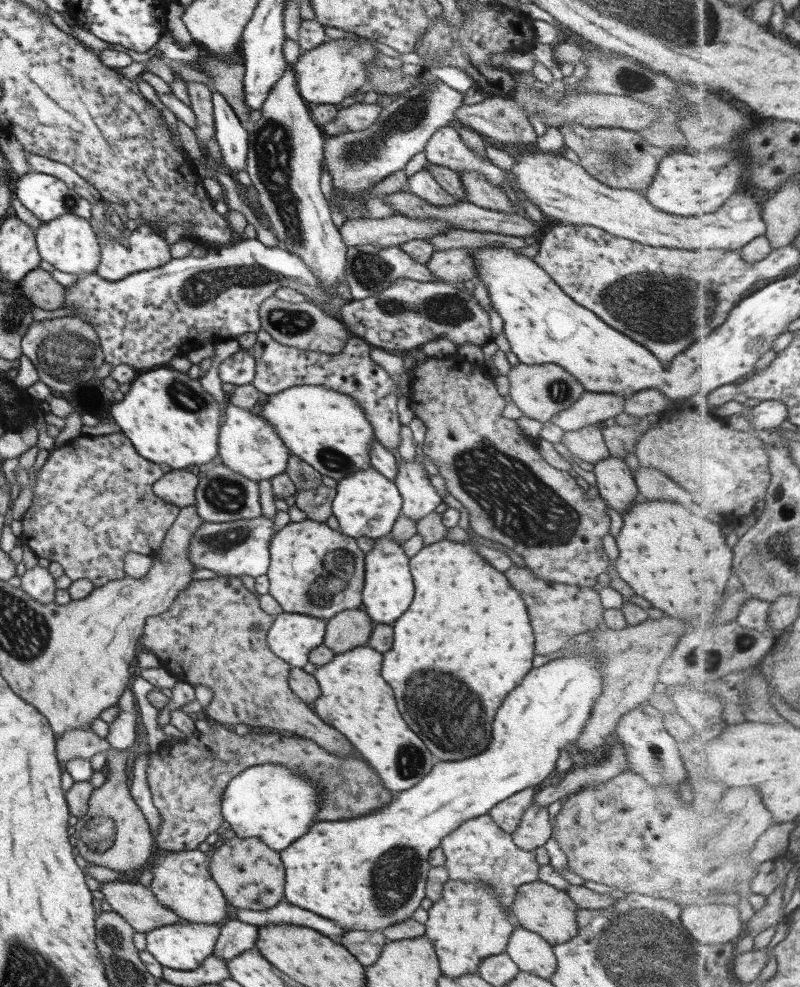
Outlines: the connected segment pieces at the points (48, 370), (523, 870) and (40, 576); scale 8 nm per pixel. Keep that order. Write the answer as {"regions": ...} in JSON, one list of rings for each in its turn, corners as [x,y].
{"regions":[[[[67,316],[32,321],[20,341],[21,355],[27,357],[37,371],[39,382],[47,385],[51,393],[62,394],[72,386],[86,387],[93,382],[95,370],[103,363],[97,333],[84,319]]],[[[487,814],[464,821],[456,830],[441,838],[439,843],[444,855],[445,871],[448,880],[458,880],[487,885],[498,893],[498,901],[511,918],[511,928],[515,930],[518,922],[510,912],[514,894],[518,886],[537,881],[540,866],[532,851],[518,849],[510,835],[500,830]]],[[[35,565],[21,575],[19,588],[31,599],[41,604],[49,604],[53,602],[56,589],[53,582],[54,579],[46,568]]]]}

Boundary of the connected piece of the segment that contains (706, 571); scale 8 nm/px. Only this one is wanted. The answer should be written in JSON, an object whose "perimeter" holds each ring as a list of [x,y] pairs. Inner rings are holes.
{"perimeter":[[[636,499],[628,508],[622,511],[622,526],[615,536],[618,555],[614,569],[619,578],[633,590],[637,596],[647,600],[651,608],[659,608],[667,616],[691,620],[707,620],[717,613],[717,608],[723,604],[723,594],[727,588],[727,580],[731,578],[733,568],[733,550],[727,546],[725,534],[721,526],[711,522],[707,516],[693,516],[677,502],[651,502]]]}

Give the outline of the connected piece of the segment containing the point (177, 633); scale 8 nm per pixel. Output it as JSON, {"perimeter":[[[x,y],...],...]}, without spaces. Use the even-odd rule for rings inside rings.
{"perimeter":[[[219,575],[216,578],[189,581],[185,590],[181,590],[161,614],[145,619],[140,637],[141,644],[156,656],[160,667],[170,671],[177,681],[211,688],[212,701],[203,711],[214,722],[227,727],[247,724],[250,729],[262,728],[296,735],[313,741],[335,756],[356,756],[357,752],[347,742],[347,738],[327,726],[310,706],[291,692],[288,674],[292,667],[273,654],[266,643],[266,634],[272,622],[273,616],[258,605],[258,599],[246,590],[239,577]],[[252,624],[257,624],[259,631],[251,631]]]}

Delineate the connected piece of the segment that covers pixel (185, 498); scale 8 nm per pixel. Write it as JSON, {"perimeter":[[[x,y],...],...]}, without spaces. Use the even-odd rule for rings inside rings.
{"perimeter":[[[166,469],[159,480],[152,484],[152,491],[163,502],[179,508],[194,504],[194,490],[199,482],[200,473],[184,469]]]}

